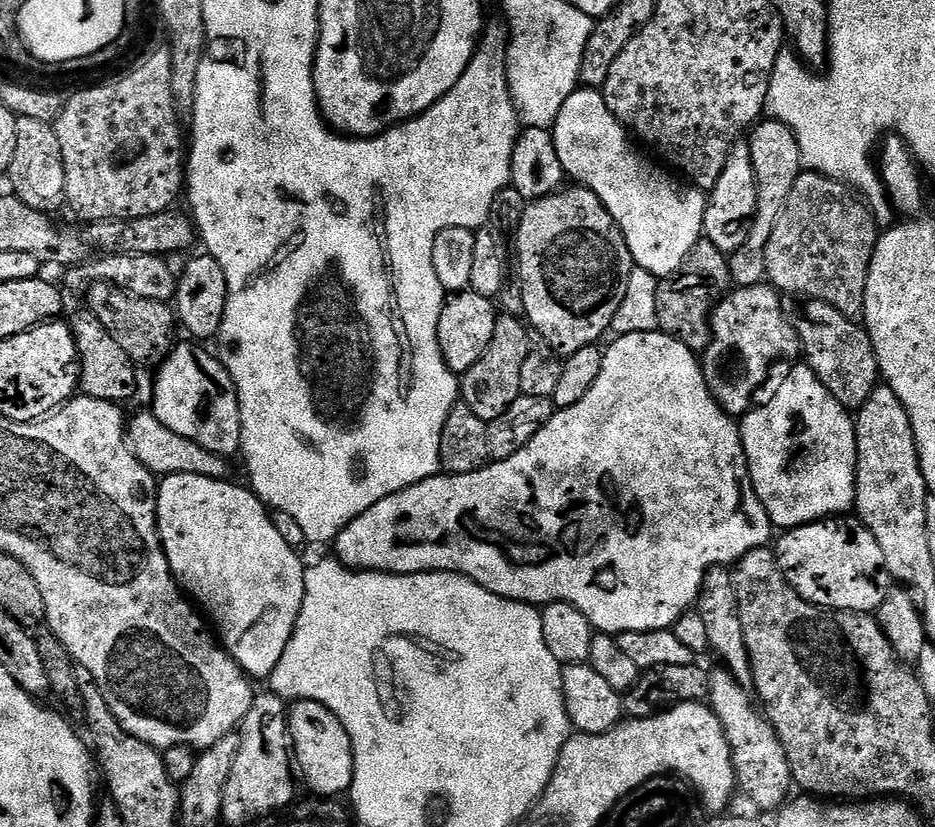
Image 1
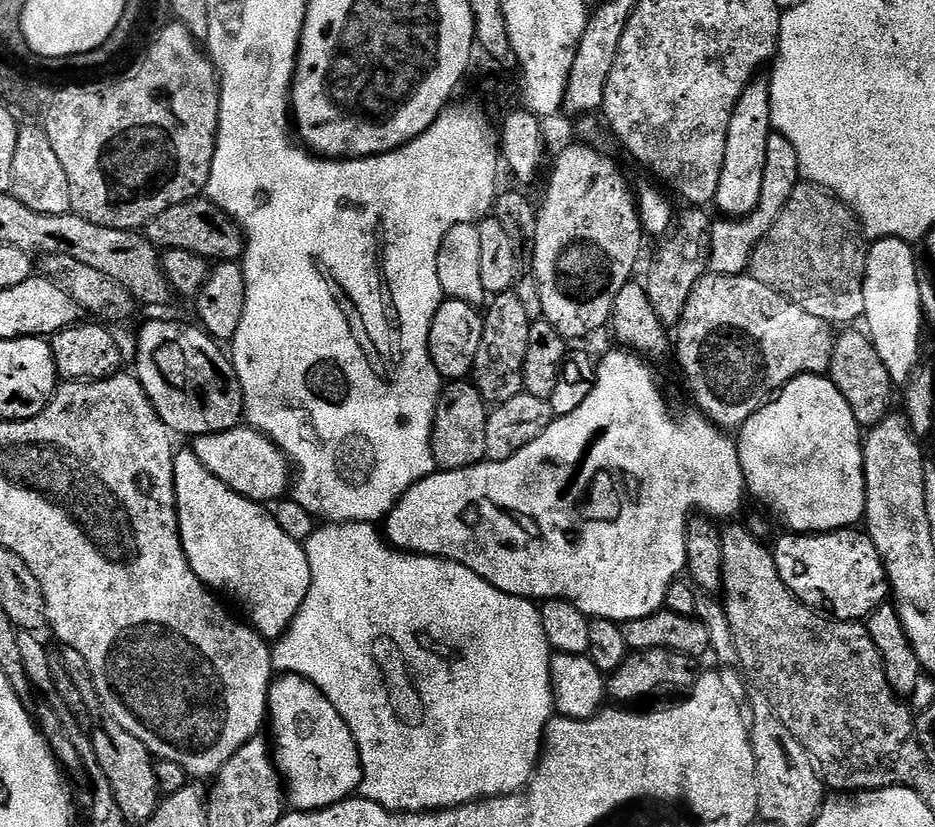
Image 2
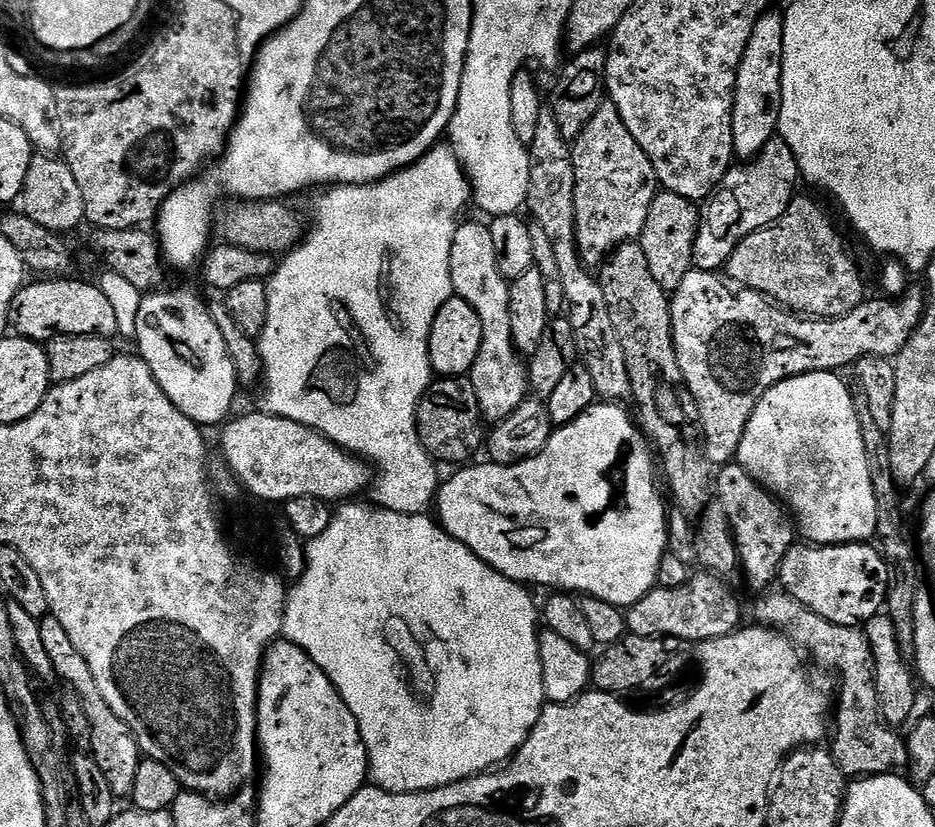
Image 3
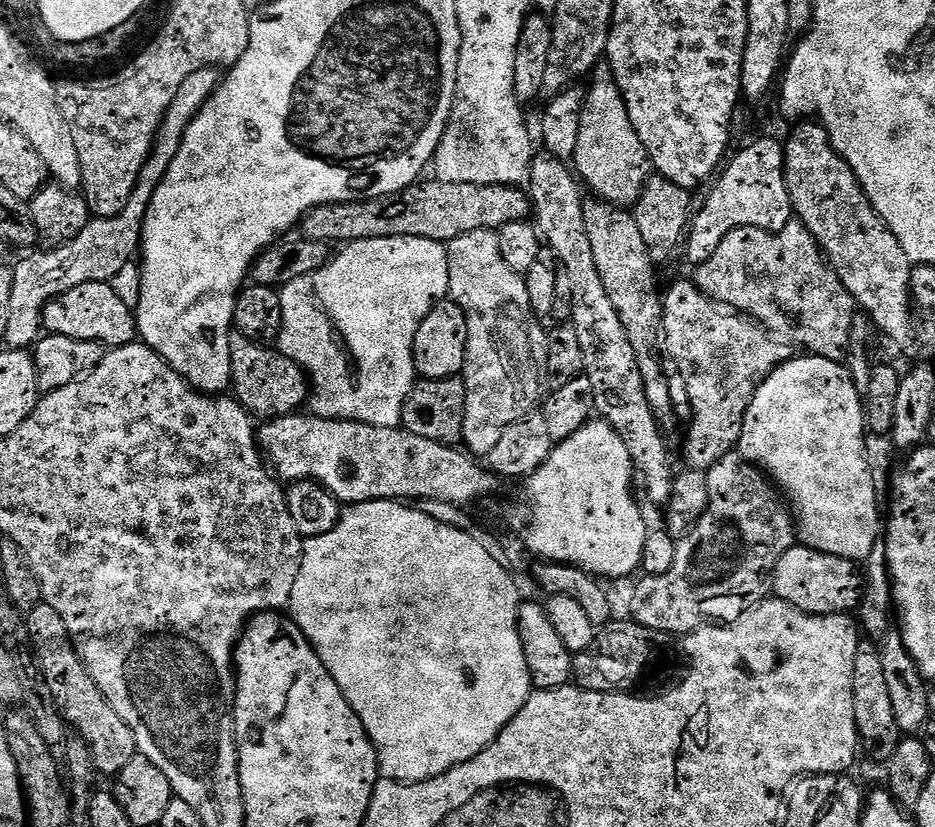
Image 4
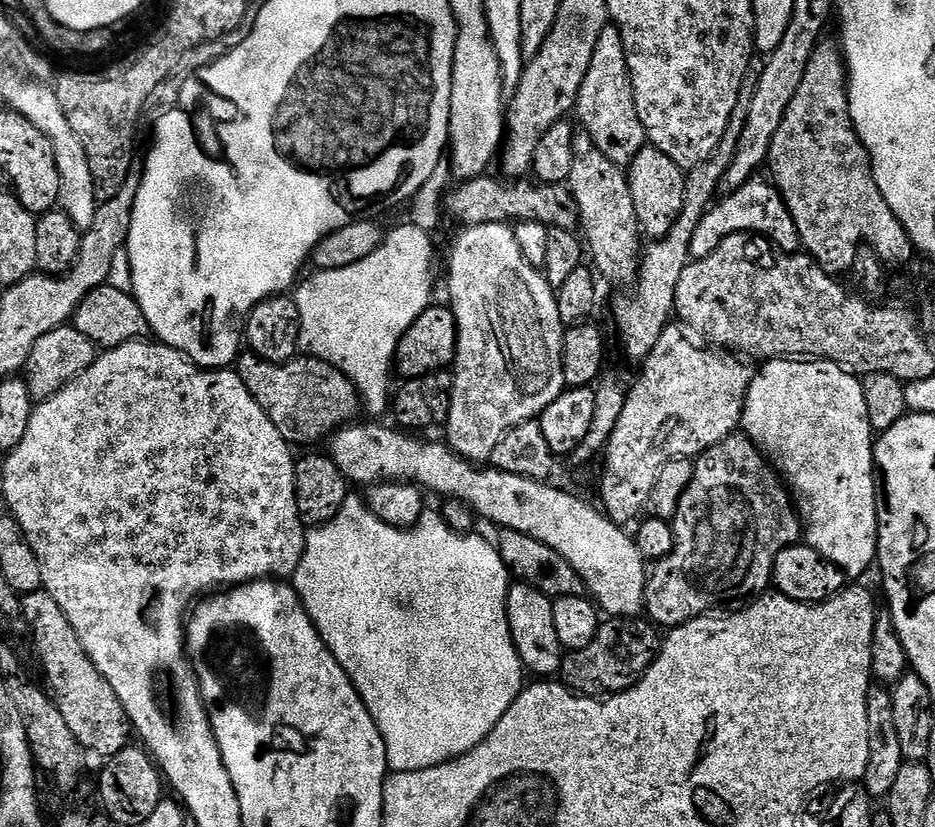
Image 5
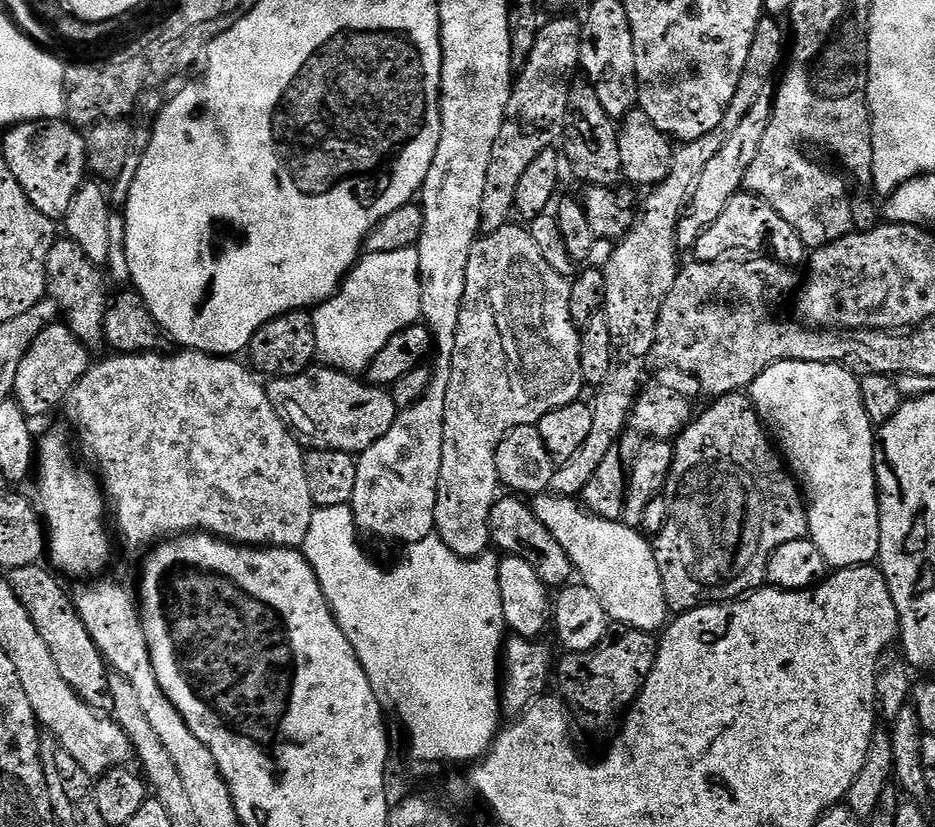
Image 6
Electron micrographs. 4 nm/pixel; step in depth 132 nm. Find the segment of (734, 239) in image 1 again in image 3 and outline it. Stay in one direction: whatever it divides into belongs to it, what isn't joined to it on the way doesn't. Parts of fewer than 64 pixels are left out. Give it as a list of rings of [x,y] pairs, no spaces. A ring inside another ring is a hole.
[[[769,10],[759,16],[754,26],[754,34],[750,34],[750,42],[746,42],[746,54],[742,54],[742,62],[736,75],[736,93],[732,107],[732,141],[734,153],[741,161],[747,162],[756,156],[766,142],[777,135],[782,110],[782,38],[784,37],[784,17],[779,11]]]

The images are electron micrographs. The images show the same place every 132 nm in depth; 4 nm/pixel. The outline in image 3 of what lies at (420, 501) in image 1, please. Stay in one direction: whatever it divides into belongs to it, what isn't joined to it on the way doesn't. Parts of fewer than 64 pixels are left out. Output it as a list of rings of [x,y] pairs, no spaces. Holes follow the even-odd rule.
[[[616,402],[593,404],[573,424],[557,427],[542,451],[537,456],[530,457],[529,460],[523,460],[517,464],[473,463],[471,466],[464,466],[453,471],[456,473],[449,480],[447,477],[441,483],[439,492],[436,493],[435,519],[444,531],[449,532],[458,542],[462,542],[462,546],[466,546],[474,554],[478,554],[478,558],[482,558],[482,562],[486,562],[486,566],[498,570],[498,574],[510,578],[515,584],[525,586],[537,584],[540,588],[552,588],[548,590],[559,590],[564,594],[583,594],[602,598],[602,602],[610,602],[616,608],[625,610],[631,608],[646,593],[657,587],[658,562],[662,562],[665,552],[668,551],[668,508],[665,493],[662,488],[662,493],[660,493],[660,488],[656,485],[658,468],[654,463],[653,449],[643,431],[638,427],[637,421],[633,417],[631,420],[624,408],[627,407]]]

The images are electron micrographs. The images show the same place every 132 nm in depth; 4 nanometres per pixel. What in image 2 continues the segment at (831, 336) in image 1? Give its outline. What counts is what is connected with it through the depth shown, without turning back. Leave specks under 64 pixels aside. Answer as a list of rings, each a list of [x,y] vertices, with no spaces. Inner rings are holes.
[[[844,330],[837,335],[836,349],[827,375],[834,382],[834,386],[838,386],[838,394],[846,398],[846,406],[850,406],[861,429],[867,430],[890,414],[891,408],[888,407],[892,404],[894,385],[890,370],[886,370],[882,358],[878,358],[878,350],[874,350],[871,339],[863,331],[852,331],[856,330]]]

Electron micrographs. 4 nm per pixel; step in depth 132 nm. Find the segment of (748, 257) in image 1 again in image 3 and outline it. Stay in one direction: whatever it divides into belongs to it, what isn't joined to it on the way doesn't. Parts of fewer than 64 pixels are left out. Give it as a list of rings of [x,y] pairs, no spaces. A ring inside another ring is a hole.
[[[773,138],[762,146],[762,150],[751,160],[737,163],[728,169],[728,172],[718,182],[718,186],[703,201],[700,208],[700,229],[698,238],[694,242],[694,258],[692,259],[695,271],[719,273],[725,267],[734,254],[734,250],[750,234],[754,234],[763,228],[773,227],[786,214],[793,196],[797,195],[796,183],[801,183],[800,167],[794,158],[794,150],[786,146],[786,142],[779,138]]]

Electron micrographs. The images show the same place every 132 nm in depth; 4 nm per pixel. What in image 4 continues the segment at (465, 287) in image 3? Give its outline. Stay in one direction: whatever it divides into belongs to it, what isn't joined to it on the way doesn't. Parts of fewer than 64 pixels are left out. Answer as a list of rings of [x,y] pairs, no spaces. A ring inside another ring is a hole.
[[[474,230],[474,234],[462,234],[447,245],[447,250],[448,290],[451,299],[466,314],[466,362],[462,379],[468,393],[462,444],[473,457],[487,458],[502,439],[504,428],[541,403],[548,371],[549,333],[530,306],[530,290],[526,290],[524,276],[506,266],[496,232]]]

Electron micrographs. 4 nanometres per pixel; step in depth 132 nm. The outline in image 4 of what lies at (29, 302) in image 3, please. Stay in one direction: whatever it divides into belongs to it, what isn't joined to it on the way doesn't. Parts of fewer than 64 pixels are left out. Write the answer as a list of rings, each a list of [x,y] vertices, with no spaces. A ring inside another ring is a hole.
[[[86,282],[82,286],[74,286],[74,290],[66,290],[44,307],[43,327],[51,334],[62,334],[66,338],[82,338],[86,342],[98,342],[108,350],[133,343],[138,336],[136,313],[133,305],[129,301],[127,304],[112,287],[111,283]]]

